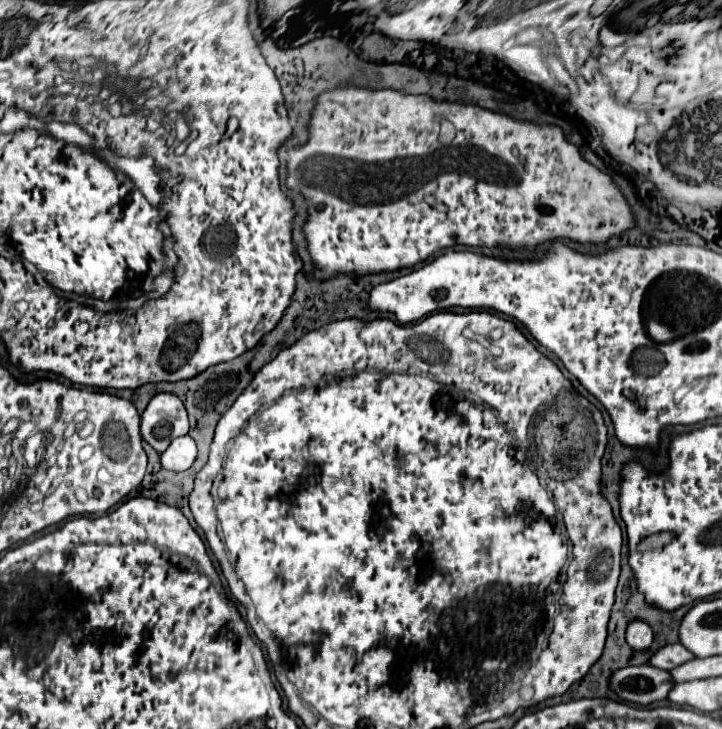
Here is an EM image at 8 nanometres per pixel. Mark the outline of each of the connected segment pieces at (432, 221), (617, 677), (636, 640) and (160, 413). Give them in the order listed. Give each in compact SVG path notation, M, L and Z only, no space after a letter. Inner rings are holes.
M334 89L326 91L318 97L318 105L310 119L310 139L306 145L288 151L288 179L286 185L304 193L310 199L310 219L304 225L304 233L308 239L308 251L316 265L316 279L330 279L334 275L366 275L378 271L394 271L400 267L412 267L416 263L424 262L432 253L458 245L474 247L496 247L496 245L512 245L512 247L528 247L534 249L544 241L554 239L574 239L580 243L604 243L610 237L618 237L622 231L634 227L634 217L630 205L622 197L620 189L610 181L610 177L598 171L594 165L582 159L576 145L568 143L562 135L560 127L554 125L534 125L526 121L514 121L506 115L492 113L480 109L478 105L462 105L462 103L436 103L426 99L424 95L400 95L392 89L382 91L368 91L368 89ZM448 119L456 127L456 137L450 145L440 141L440 123Z
M652 665L626 667L616 671L610 679L610 689L620 699L638 705L650 705L654 701L668 699L668 693L674 685L676 683L668 671Z
M632 621L626 631L626 641L634 651L646 651L652 645L652 629L644 621Z
M170 393L154 395L142 415L140 431L154 451L164 453L176 437L188 433L188 415L182 401Z

